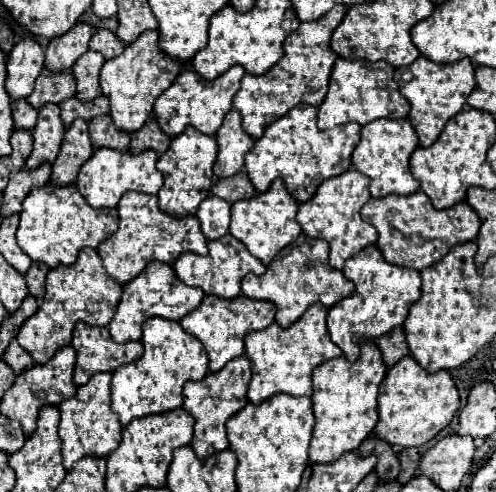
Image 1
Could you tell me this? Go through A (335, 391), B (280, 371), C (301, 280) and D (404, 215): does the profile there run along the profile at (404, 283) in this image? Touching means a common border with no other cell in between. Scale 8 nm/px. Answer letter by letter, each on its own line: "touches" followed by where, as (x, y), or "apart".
A: touches (356, 357)
B: touches (329, 334)
C: touches (349, 292)
D: touches (394, 263)

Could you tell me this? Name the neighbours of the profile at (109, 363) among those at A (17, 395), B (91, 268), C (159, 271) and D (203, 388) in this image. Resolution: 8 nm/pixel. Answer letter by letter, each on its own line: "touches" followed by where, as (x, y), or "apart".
A: touches (74, 364)
B: touches (88, 324)
C: touches (119, 342)
D: apart

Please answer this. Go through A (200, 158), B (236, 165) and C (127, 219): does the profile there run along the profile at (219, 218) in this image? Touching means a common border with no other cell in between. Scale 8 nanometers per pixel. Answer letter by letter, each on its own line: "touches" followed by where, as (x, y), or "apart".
A: touches (200, 202)
B: apart
C: touches (200, 227)

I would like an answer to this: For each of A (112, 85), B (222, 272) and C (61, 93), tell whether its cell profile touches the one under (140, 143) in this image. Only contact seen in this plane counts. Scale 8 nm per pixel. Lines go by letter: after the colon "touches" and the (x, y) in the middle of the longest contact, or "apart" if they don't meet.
A: touches (142, 125)
B: apart
C: apart

